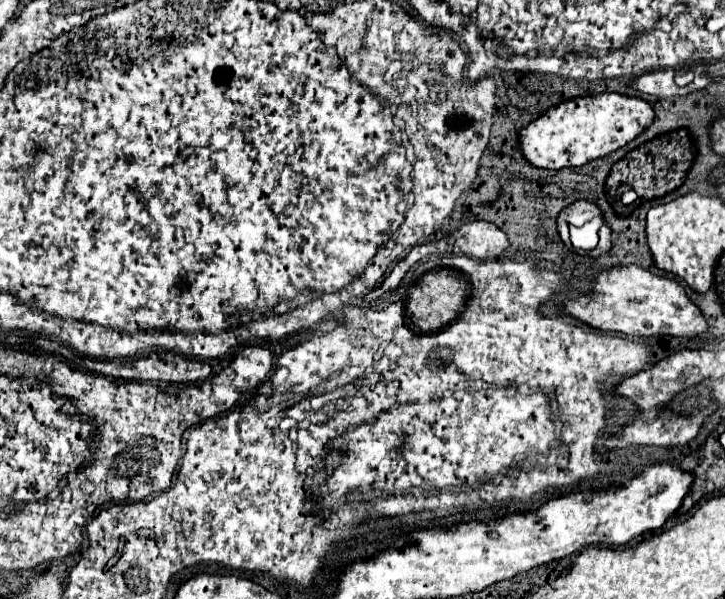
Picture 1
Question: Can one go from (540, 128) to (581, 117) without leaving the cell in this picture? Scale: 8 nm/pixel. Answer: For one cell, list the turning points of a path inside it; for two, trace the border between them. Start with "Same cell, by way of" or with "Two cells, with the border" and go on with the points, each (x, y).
Same cell, by way of (549, 127)

